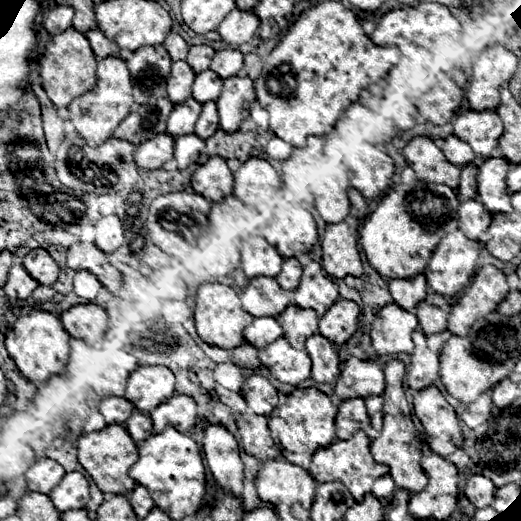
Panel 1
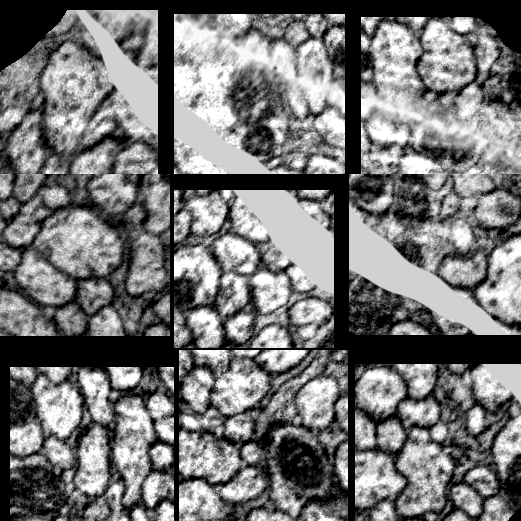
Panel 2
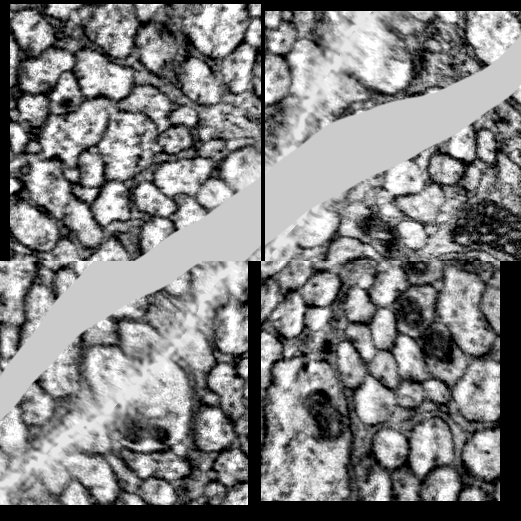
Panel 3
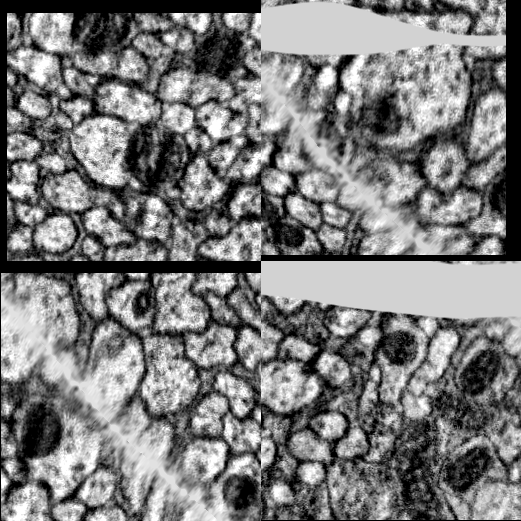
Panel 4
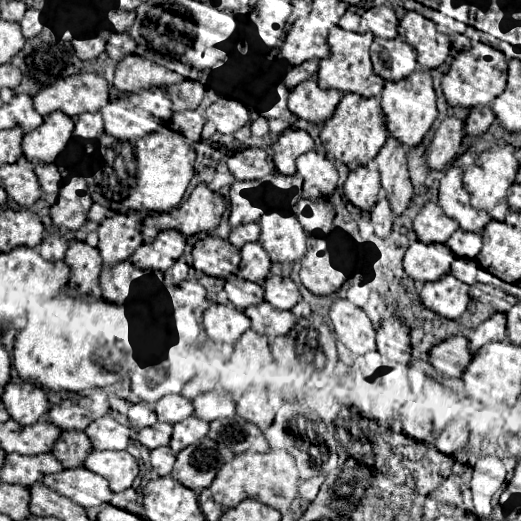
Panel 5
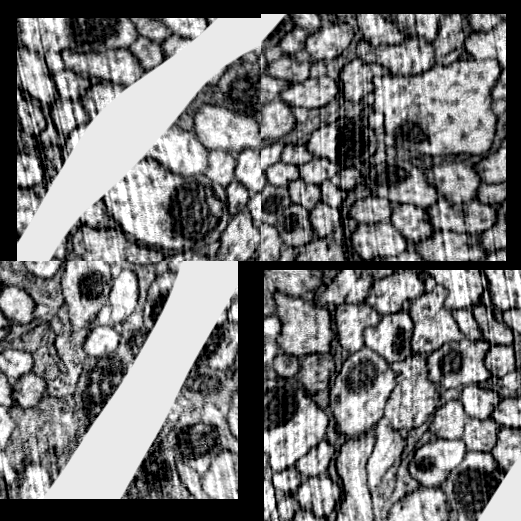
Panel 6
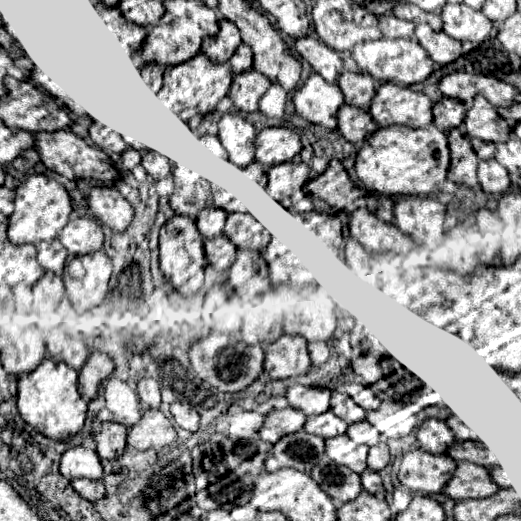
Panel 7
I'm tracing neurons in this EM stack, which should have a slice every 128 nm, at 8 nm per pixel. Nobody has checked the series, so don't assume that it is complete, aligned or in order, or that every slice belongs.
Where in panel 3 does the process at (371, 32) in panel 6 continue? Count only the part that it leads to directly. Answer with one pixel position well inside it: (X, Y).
(223, 379)

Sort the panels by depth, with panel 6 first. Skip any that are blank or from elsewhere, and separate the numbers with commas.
6, 4, 5, 1, 3, 7, 2

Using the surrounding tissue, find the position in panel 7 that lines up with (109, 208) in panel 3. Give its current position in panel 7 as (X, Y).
(255, 89)

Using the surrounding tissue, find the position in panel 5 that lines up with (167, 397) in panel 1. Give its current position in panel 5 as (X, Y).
(421, 244)

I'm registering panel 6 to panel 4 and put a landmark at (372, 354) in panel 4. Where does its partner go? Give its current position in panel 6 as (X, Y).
(66, 296)

